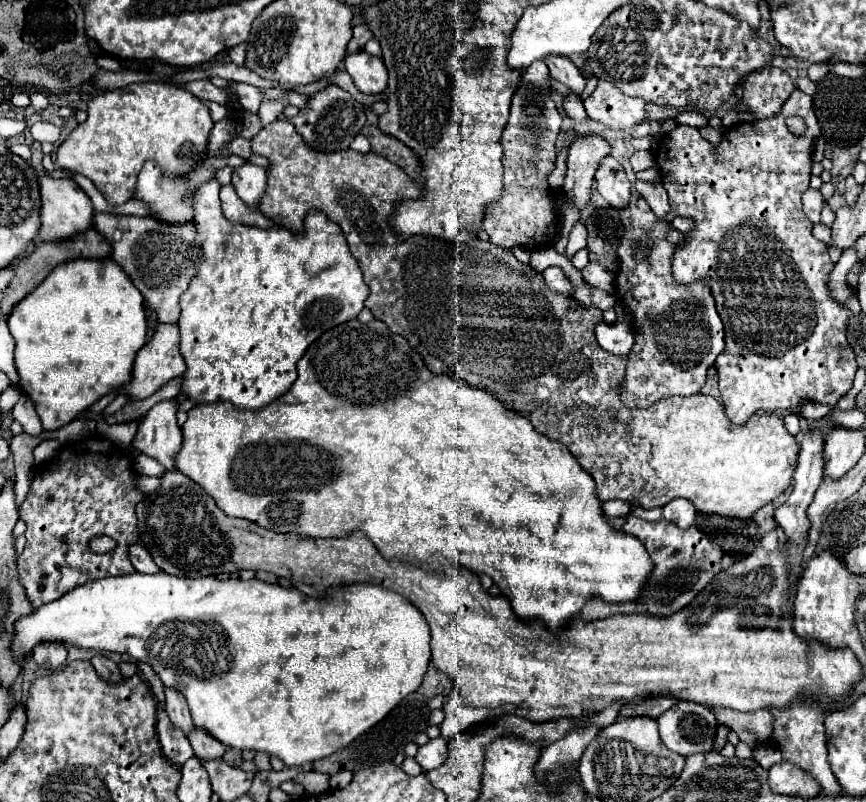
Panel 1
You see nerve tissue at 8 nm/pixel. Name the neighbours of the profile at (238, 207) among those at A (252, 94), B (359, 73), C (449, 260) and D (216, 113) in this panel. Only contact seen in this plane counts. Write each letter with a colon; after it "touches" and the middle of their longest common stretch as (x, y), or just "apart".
A: apart
B: apart
C: touches (263, 216)
D: apart

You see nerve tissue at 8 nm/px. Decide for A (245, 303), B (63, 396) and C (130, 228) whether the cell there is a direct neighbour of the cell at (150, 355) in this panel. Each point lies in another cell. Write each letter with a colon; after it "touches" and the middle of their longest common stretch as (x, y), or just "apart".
A: touches (179, 348)
B: touches (132, 367)
C: touches (167, 323)

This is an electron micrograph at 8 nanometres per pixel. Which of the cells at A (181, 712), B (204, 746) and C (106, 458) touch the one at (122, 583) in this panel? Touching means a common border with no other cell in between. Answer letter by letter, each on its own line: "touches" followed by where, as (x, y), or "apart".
A: touches (186, 701)
B: touches (211, 734)
C: touches (84, 583)

